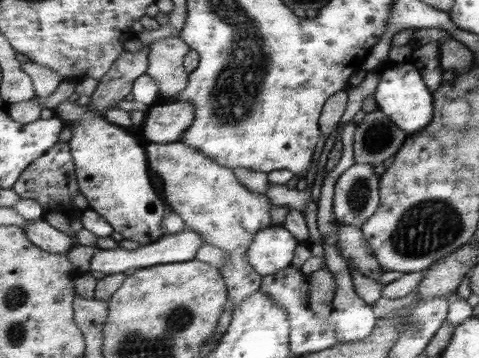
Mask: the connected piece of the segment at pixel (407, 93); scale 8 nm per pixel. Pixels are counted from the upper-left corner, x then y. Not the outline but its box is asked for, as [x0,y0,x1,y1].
[374,57,435,136]

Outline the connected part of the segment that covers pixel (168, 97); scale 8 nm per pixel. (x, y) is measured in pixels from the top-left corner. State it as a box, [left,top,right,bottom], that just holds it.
[147,37,190,103]

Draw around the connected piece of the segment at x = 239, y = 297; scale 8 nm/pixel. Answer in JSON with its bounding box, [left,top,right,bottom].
[146,140,275,308]

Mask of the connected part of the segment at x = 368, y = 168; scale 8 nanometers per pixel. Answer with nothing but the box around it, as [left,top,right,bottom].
[335,164,382,227]

